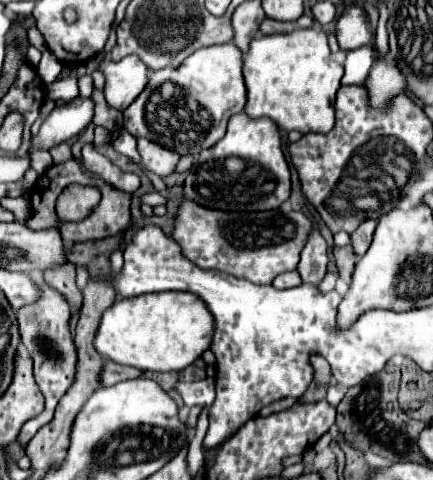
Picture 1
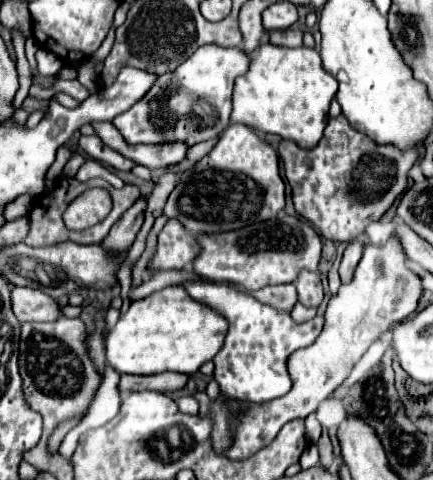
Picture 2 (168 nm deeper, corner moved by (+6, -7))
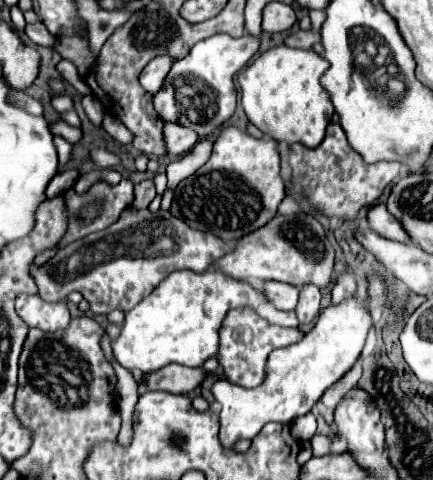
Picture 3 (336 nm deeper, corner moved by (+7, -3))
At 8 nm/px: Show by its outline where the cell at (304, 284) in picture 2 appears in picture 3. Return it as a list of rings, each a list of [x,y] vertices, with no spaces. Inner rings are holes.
[[[304,284],[300,288],[300,298],[298,298],[298,306],[296,306],[296,314],[300,324],[308,324],[312,322],[318,312],[320,312],[320,288],[314,284]]]

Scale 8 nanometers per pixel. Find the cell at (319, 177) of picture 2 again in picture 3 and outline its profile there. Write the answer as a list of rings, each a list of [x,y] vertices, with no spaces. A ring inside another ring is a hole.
[[[336,122],[328,124],[326,136],[318,148],[308,150],[302,144],[292,144],[288,162],[292,166],[292,184],[300,184],[304,198],[314,210],[338,220],[354,220],[360,208],[376,204],[384,188],[398,178],[402,168],[400,162],[364,162],[364,158],[352,150],[342,126]]]

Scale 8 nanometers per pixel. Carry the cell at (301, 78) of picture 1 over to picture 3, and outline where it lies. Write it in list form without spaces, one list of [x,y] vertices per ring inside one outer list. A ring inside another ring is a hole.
[[[284,44],[266,50],[238,74],[242,108],[248,120],[278,142],[300,142],[306,148],[316,148],[334,114],[330,96],[320,84],[328,68],[328,60],[314,50],[296,50]]]

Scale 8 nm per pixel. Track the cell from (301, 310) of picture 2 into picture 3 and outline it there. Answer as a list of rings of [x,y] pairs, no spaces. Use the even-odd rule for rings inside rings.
[[[188,270],[166,276],[140,304],[126,312],[122,330],[112,342],[116,360],[128,370],[142,370],[144,374],[164,368],[166,364],[202,366],[218,352],[218,330],[228,310],[236,306],[250,306],[268,322],[278,326],[300,326],[296,312],[274,310],[258,290],[248,282],[238,282],[220,272],[194,274]]]

